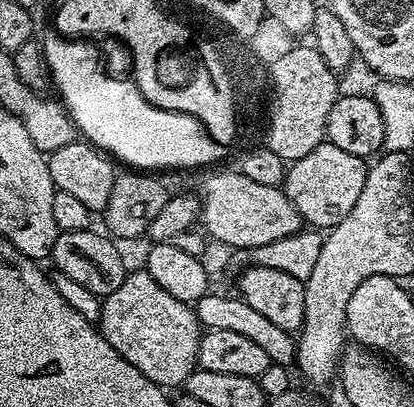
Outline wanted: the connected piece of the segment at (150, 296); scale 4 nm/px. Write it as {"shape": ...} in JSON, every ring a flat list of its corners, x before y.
{"shape":[[145,269,132,270,125,277,125,281,121,281,118,289,113,289,113,293,105,296,102,304,101,317,97,326,109,341,109,345,113,345,117,353,121,353,121,357,125,357,137,369,141,369,141,373,145,373,149,381,153,381,161,388,172,389,171,387,177,386,178,383,179,386,186,384,192,371,197,367,201,334,199,319,195,315,192,304,177,301,177,297,165,293,165,289,161,289,161,285,157,285,157,281,153,281,153,277,149,277]]}

